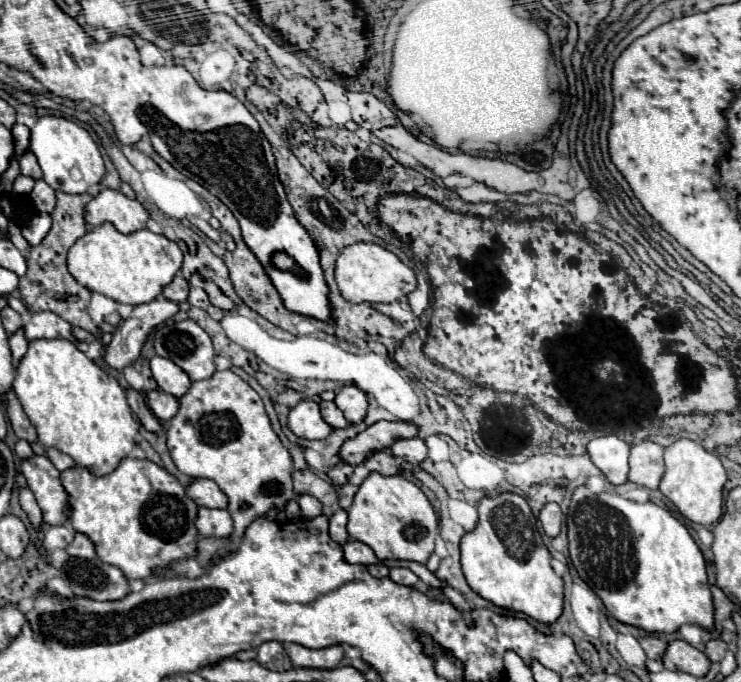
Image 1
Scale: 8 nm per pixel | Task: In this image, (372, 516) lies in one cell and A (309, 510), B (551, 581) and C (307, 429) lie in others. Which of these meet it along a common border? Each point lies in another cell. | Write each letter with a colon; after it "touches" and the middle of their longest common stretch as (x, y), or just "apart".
A: apart
B: apart
C: apart

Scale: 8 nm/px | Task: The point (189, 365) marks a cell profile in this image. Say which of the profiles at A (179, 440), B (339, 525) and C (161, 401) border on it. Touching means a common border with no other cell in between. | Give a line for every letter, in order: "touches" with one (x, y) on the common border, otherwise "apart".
A: touches (205, 378)
B: apart
C: apart

